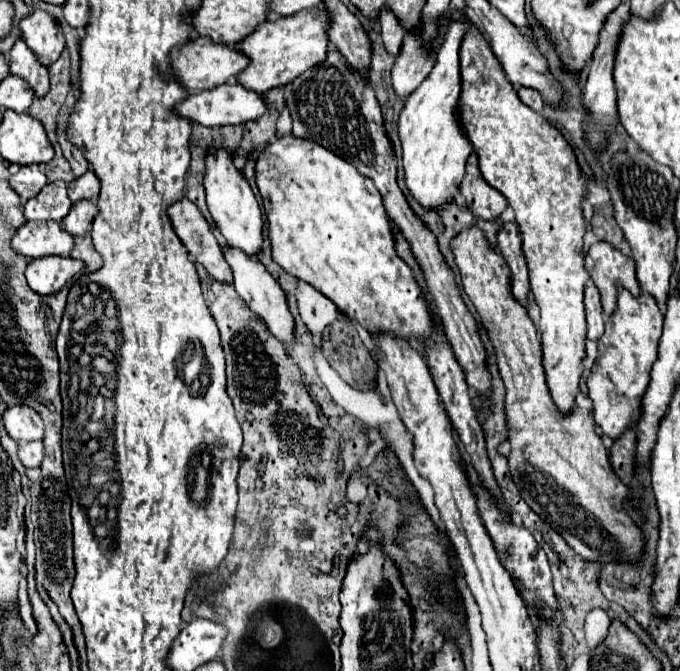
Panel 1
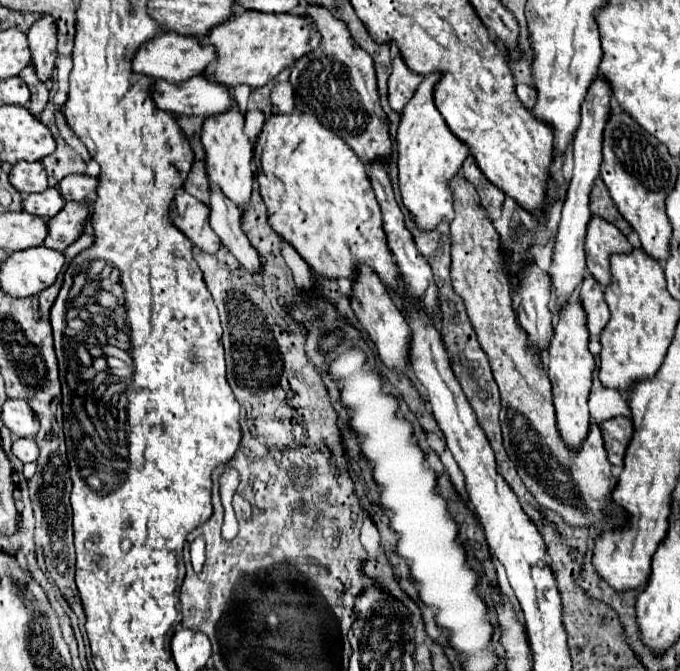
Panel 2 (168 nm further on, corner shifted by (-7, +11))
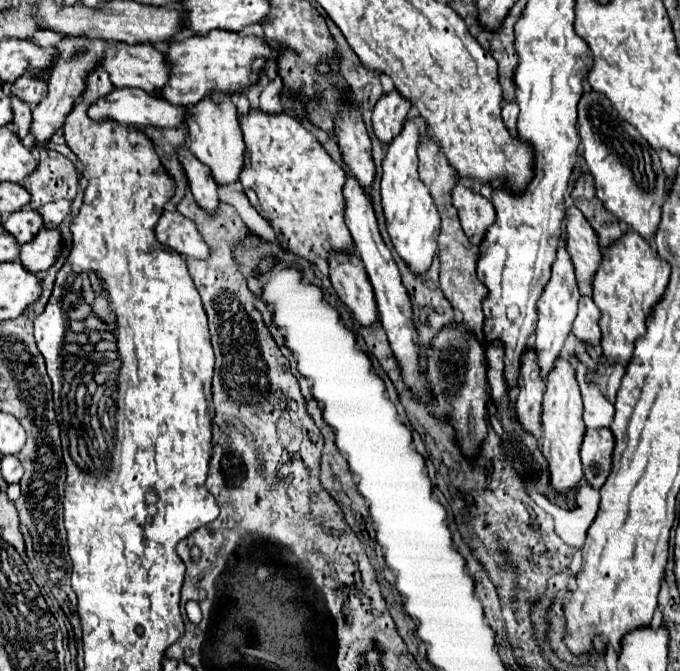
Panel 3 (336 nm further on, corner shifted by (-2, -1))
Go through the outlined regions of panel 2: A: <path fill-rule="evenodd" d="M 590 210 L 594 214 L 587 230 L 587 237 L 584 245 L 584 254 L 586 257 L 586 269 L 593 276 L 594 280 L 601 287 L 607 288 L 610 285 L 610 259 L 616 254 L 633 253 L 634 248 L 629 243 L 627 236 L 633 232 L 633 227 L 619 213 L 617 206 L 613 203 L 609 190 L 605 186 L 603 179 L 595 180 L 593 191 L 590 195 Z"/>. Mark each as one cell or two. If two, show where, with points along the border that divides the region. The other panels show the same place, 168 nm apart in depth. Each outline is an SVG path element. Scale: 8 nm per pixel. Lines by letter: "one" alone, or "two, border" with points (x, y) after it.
A: two, border (594, 215), (610, 221), (626, 236)

